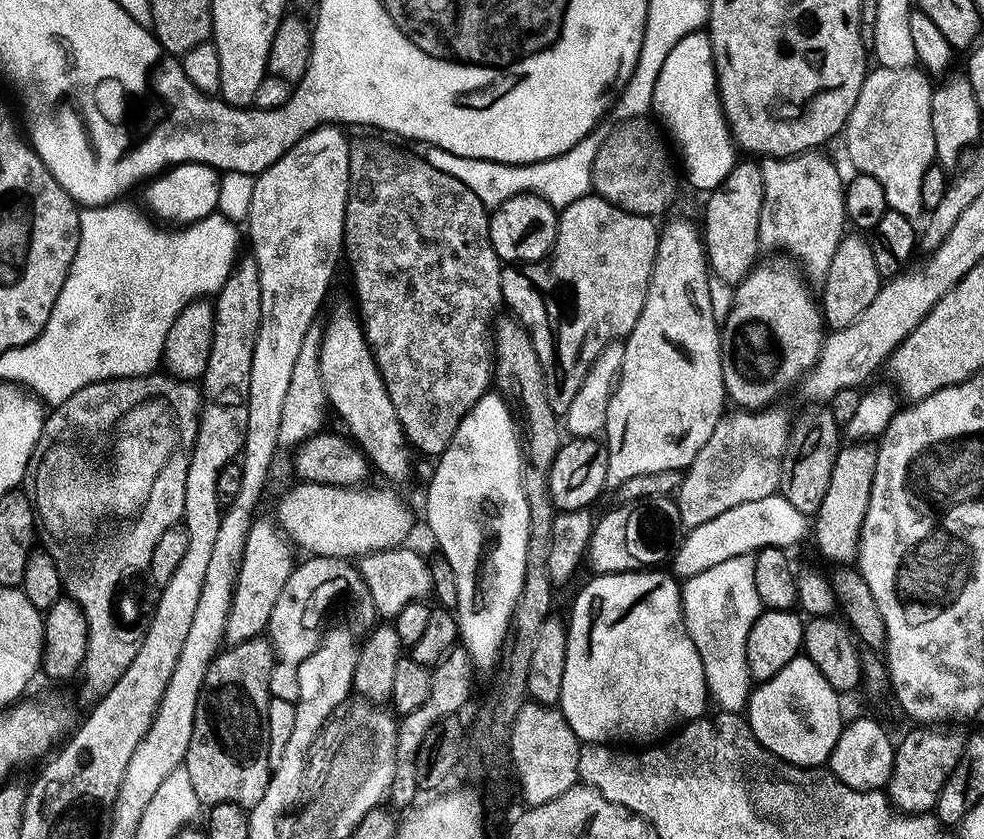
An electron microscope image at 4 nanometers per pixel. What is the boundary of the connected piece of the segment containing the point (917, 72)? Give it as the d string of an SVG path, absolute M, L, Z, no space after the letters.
M881 66L874 68L865 75L854 110L851 111L845 124L846 150L857 173L874 177L878 181L886 196L889 209L914 220L924 210L921 202L923 175L936 157L931 121L934 84L931 77L916 66L900 69Z

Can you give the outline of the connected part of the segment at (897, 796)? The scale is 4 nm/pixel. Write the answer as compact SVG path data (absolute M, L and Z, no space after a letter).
M916 726L913 729L895 745L886 795L892 801L893 809L905 814L928 814L935 809L942 786L962 758L965 737L956 732L944 732L948 730L940 726Z

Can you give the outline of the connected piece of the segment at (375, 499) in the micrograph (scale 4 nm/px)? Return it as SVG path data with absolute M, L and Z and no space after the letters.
M301 481L278 506L277 523L299 548L316 556L355 559L367 553L401 547L412 530L412 516L396 493L384 488L344 488Z

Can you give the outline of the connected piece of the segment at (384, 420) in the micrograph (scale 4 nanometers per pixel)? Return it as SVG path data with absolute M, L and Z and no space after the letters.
M346 312L338 313L329 322L326 330L324 329L324 335L321 339L320 345L320 377L324 382L324 395L326 397L327 403L330 405L331 411L333 408L333 410L336 411L342 419L344 419L344 424L346 427L348 427L348 429L346 429L347 435L351 437L356 447L359 448L360 451L368 457L369 465L371 465L375 471L377 468L377 470L380 471L381 474L384 475L388 480L404 480L408 475L411 474L411 472L414 472L414 464L412 468L412 460L410 457L408 457L408 452L410 453L410 445L407 438L404 436L404 427L402 426L402 422L398 422L398 414L394 410L394 402L390 402L390 394L386 390L384 379L381 376L381 372L378 370L375 356L373 355L372 350L367 343L367 336L364 334L363 325L359 322L359 319L353 313L352 315Z

